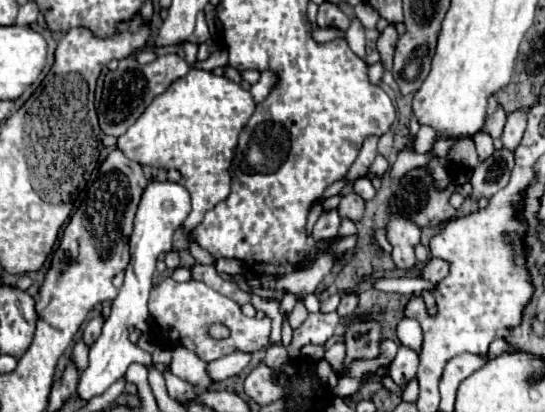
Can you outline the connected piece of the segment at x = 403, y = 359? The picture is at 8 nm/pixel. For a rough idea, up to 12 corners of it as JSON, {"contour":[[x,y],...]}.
{"contour":[[401,346],[389,366],[395,384],[405,386],[415,378],[419,356]]}

